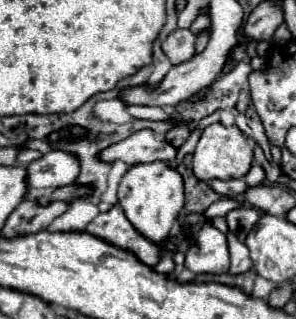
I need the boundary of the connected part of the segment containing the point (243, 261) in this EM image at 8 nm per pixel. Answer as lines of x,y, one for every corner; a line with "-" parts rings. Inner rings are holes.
231,231
227,233
229,241
229,253
231,253
231,273
245,273
251,269
251,259
249,259
249,249
245,243
241,243

